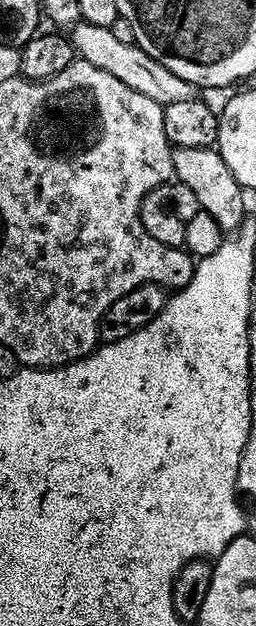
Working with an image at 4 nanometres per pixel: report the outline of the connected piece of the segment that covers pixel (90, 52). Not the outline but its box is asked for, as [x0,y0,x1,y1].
[74,25,198,107]

